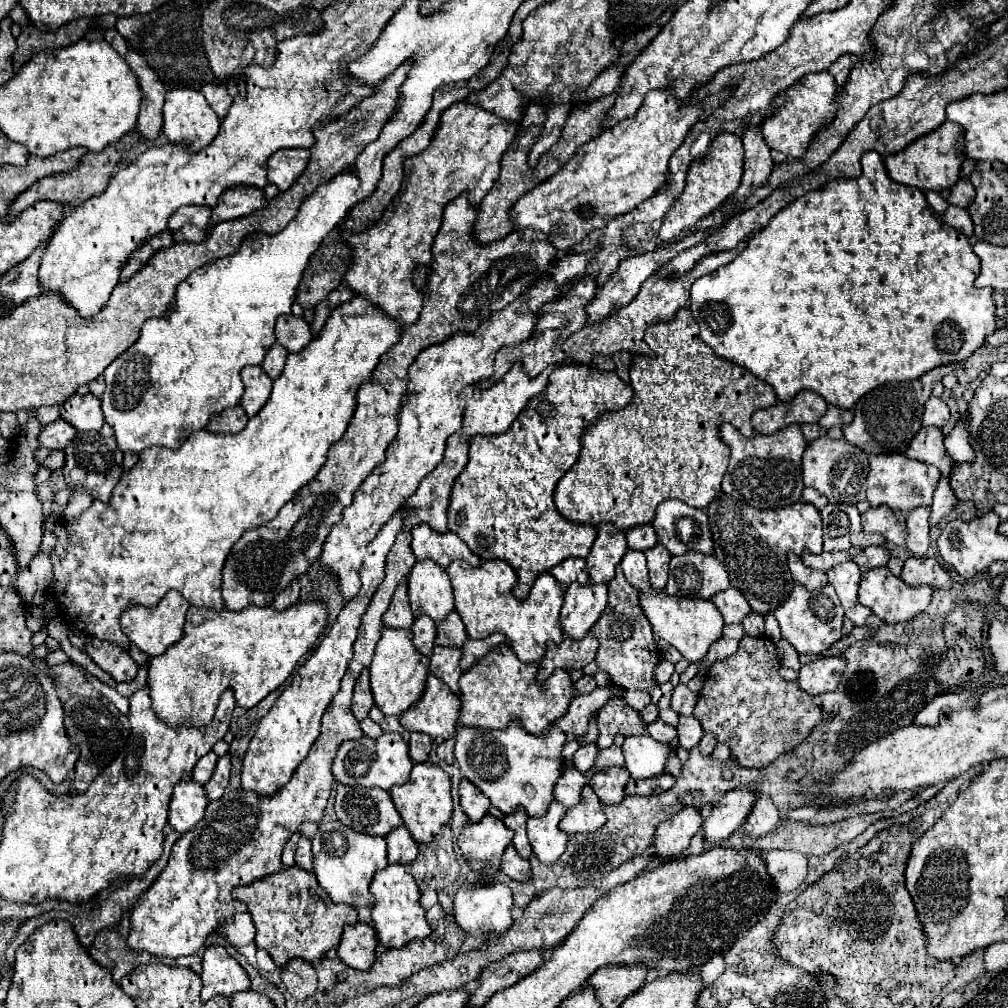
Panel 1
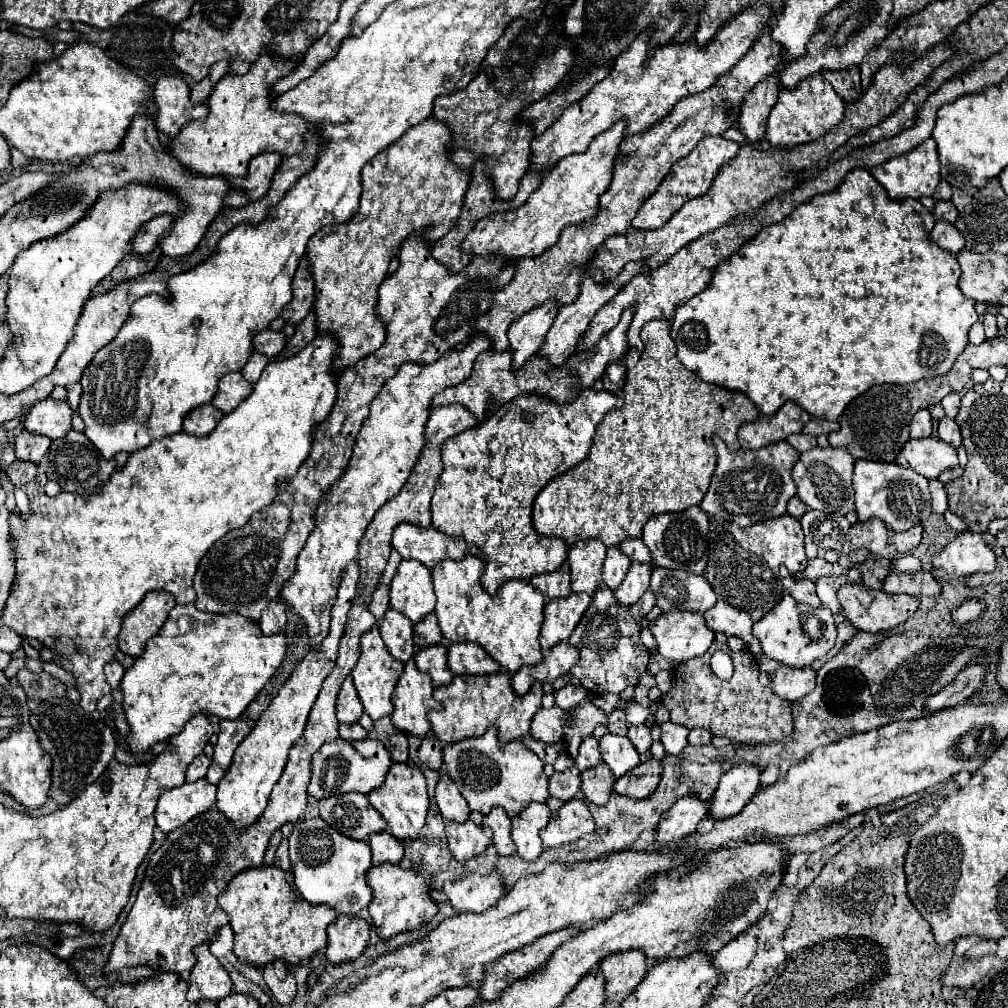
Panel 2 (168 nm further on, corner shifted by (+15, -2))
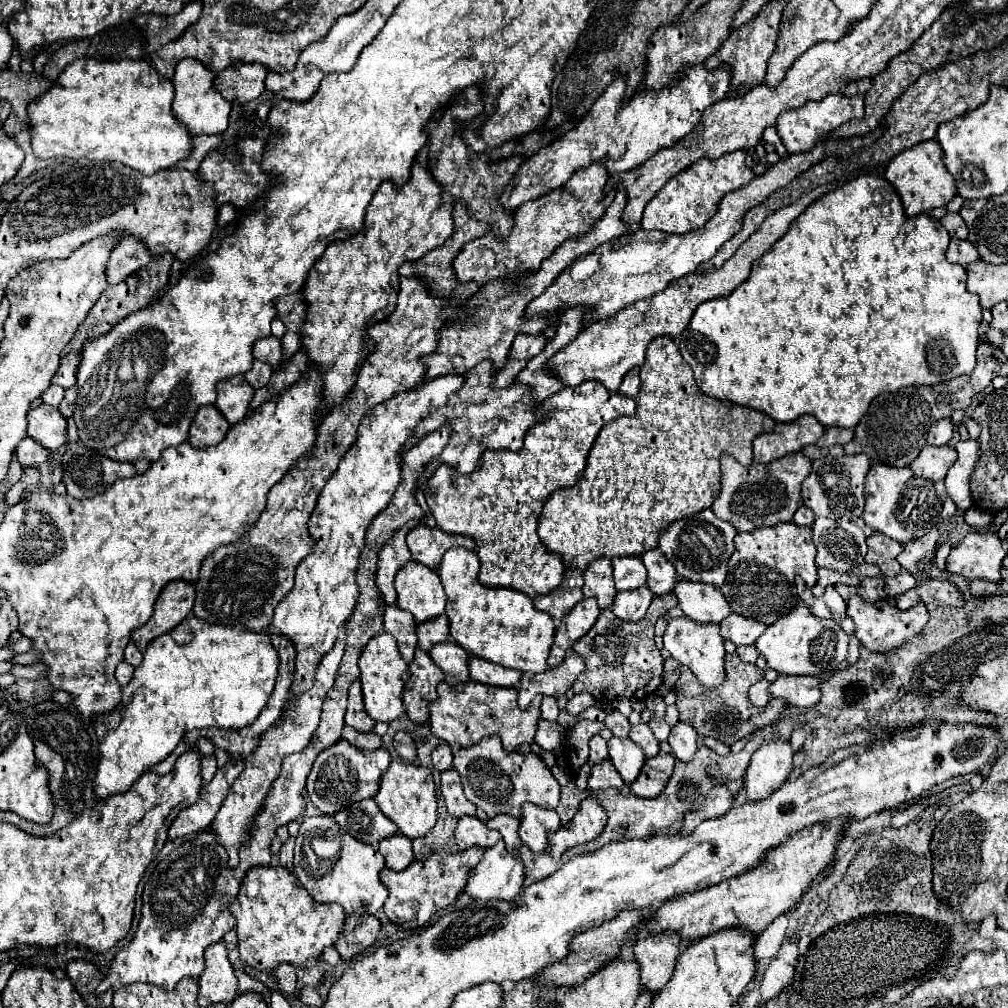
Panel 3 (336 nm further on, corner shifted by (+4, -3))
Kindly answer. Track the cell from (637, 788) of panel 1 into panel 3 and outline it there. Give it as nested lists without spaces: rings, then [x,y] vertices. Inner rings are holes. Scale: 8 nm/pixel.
[[[656,755],[652,759],[646,759],[640,775],[636,777],[636,781],[630,783],[630,789],[634,795],[638,797],[656,797],[664,791],[664,787],[668,785],[668,779],[672,775],[672,767],[674,767],[676,759],[672,755]]]

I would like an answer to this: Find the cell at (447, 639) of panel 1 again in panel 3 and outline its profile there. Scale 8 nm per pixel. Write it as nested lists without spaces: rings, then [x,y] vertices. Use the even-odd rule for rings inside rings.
[[[440,615],[436,619],[424,621],[424,623],[418,625],[416,633],[418,633],[418,647],[422,651],[430,651],[434,645],[450,641],[450,635],[448,635],[448,617]]]

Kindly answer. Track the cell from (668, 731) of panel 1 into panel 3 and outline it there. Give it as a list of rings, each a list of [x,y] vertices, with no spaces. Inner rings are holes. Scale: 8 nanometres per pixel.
[[[638,723],[638,725],[632,725],[630,729],[630,735],[628,735],[634,743],[638,743],[644,751],[646,757],[656,757],[660,753],[660,747],[658,747],[658,741],[652,733],[652,729],[646,725],[646,723]]]

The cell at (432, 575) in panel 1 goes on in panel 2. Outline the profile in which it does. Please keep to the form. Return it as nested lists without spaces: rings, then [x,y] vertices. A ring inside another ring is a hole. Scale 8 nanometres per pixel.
[[[401,560],[391,582],[391,608],[405,614],[413,624],[433,612],[431,572],[421,562]]]

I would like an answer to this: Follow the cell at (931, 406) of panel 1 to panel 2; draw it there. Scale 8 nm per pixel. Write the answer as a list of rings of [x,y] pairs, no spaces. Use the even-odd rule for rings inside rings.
[[[919,410],[911,422],[911,438],[927,438],[933,432],[933,418],[929,410]]]

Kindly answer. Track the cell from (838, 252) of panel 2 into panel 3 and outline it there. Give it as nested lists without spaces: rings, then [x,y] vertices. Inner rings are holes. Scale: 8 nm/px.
[[[860,175],[860,179],[852,179],[852,181],[848,181],[846,185],[838,187],[836,191],[832,191],[832,193],[820,197],[818,201],[814,201],[798,219],[794,219],[794,221],[790,223],[790,229],[786,231],[786,235],[780,237],[780,239],[770,247],[770,251],[766,251],[762,257],[758,257],[756,263],[752,263],[750,277],[748,277],[742,285],[738,285],[728,297],[712,299],[712,301],[708,301],[708,303],[702,303],[702,305],[696,309],[696,313],[694,313],[690,325],[688,325],[688,331],[684,331],[684,335],[680,335],[678,347],[680,347],[680,353],[682,353],[682,357],[686,359],[686,363],[692,367],[694,379],[696,379],[698,387],[700,387],[706,395],[716,397],[716,399],[724,399],[724,401],[732,401],[732,403],[738,403],[738,405],[744,405],[744,407],[752,407],[752,409],[758,409],[758,411],[764,411],[764,413],[768,413],[774,421],[780,421],[780,423],[788,423],[788,421],[794,421],[796,417],[804,415],[804,413],[810,413],[810,415],[814,415],[814,417],[816,417],[822,425],[826,425],[826,427],[832,427],[832,425],[836,427],[836,425],[838,425],[838,427],[850,427],[850,429],[852,429],[852,427],[858,425],[858,421],[860,421],[862,415],[866,413],[870,401],[872,401],[876,395],[884,393],[884,391],[898,391],[898,389],[910,387],[910,385],[936,385],[936,383],[950,381],[950,379],[954,379],[954,377],[958,377],[958,375],[964,375],[964,373],[972,373],[972,371],[974,371],[974,365],[976,365],[978,327],[980,327],[980,321],[982,321],[982,307],[980,307],[978,295],[972,295],[972,293],[966,289],[966,269],[960,267],[960,265],[948,263],[948,259],[946,259],[946,249],[948,249],[948,243],[950,243],[948,231],[944,231],[942,223],[940,223],[938,219],[934,219],[932,215],[928,215],[928,213],[920,213],[920,215],[914,215],[914,217],[906,215],[906,213],[904,213],[904,205],[902,205],[902,201],[900,201],[898,195],[896,195],[896,205],[876,207],[876,205],[872,203],[872,191],[878,189],[880,185],[886,185],[886,179],[876,177],[876,175]]]

